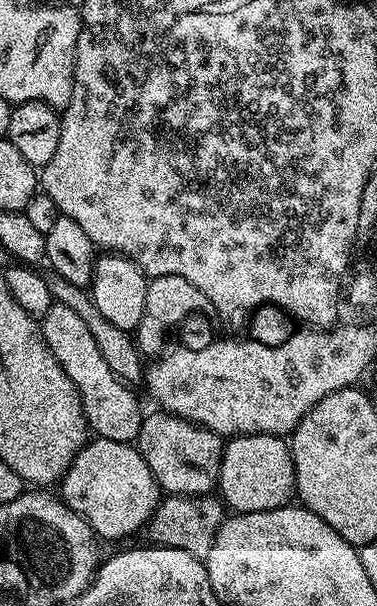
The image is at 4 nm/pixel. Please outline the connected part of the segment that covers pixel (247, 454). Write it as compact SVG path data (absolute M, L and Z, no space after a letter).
M261 434L227 439L222 449L222 465L218 471L216 488L221 499L229 507L231 504L234 507L233 511L238 514L271 512L277 508L287 507L296 492L294 463L290 457L289 443L280 436Z

